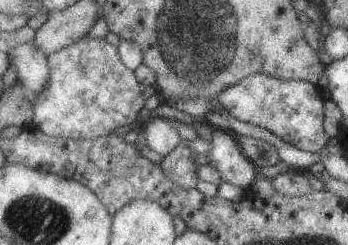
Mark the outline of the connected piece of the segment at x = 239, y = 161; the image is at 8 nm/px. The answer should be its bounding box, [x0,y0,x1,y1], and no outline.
[209,129,260,189]

